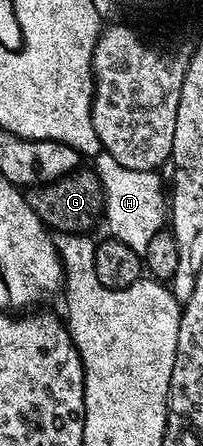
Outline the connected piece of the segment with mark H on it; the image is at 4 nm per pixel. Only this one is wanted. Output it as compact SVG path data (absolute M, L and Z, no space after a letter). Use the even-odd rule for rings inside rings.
M103 150L94 157L94 164L94 171L104 185L102 216L105 221L108 219L111 239L121 240L134 251L147 245L166 224L166 184L160 181L161 173L130 170Z

